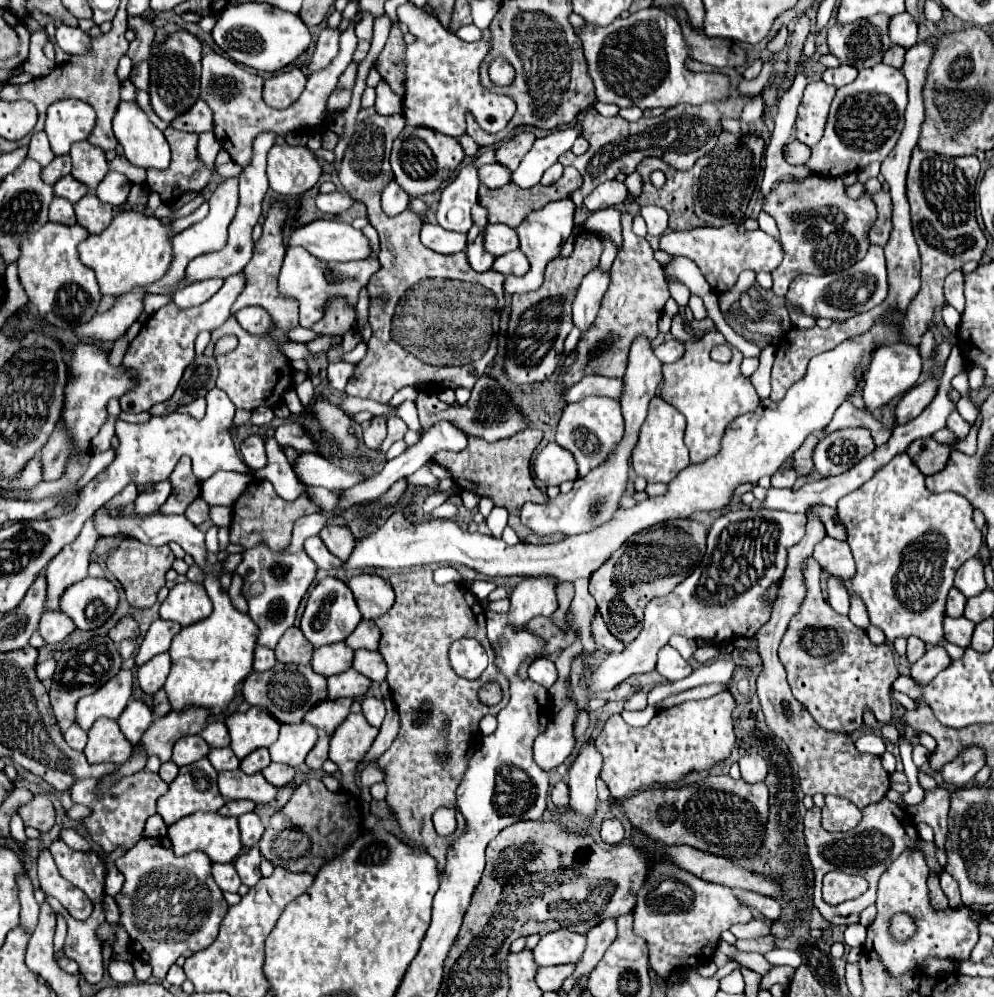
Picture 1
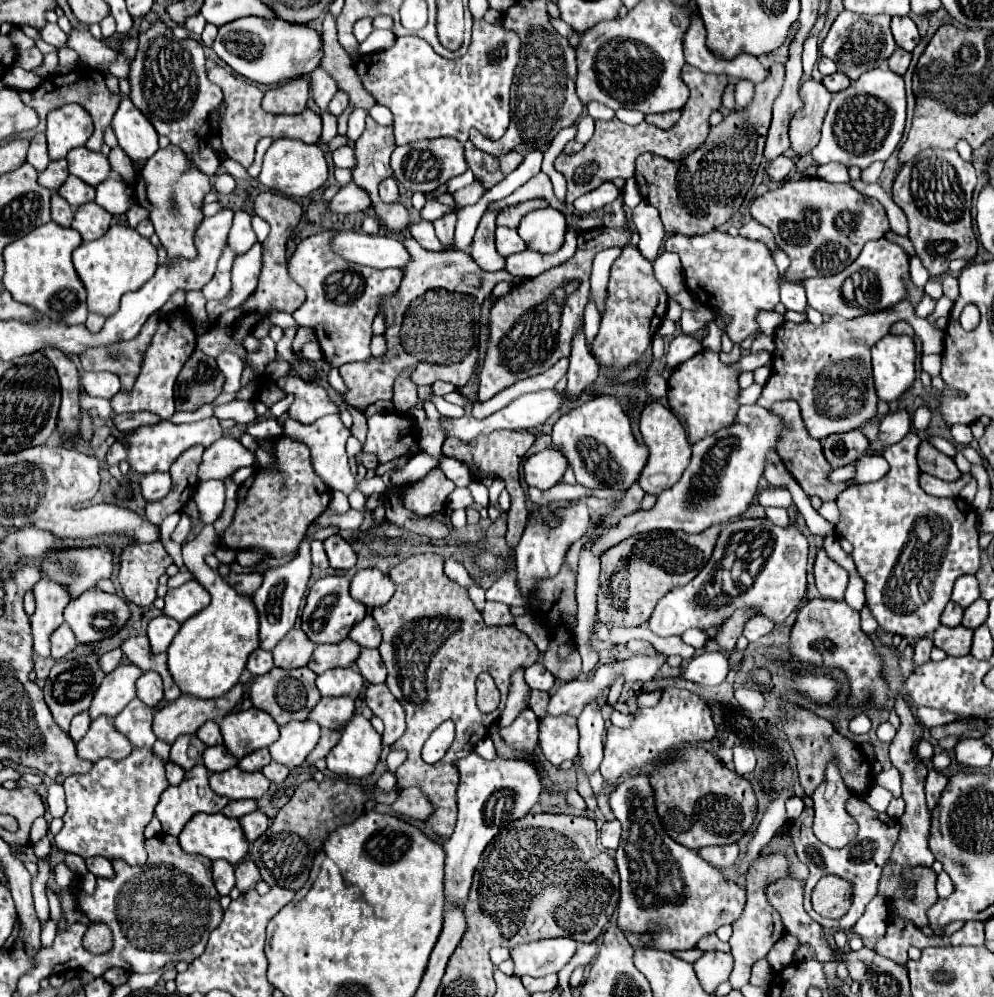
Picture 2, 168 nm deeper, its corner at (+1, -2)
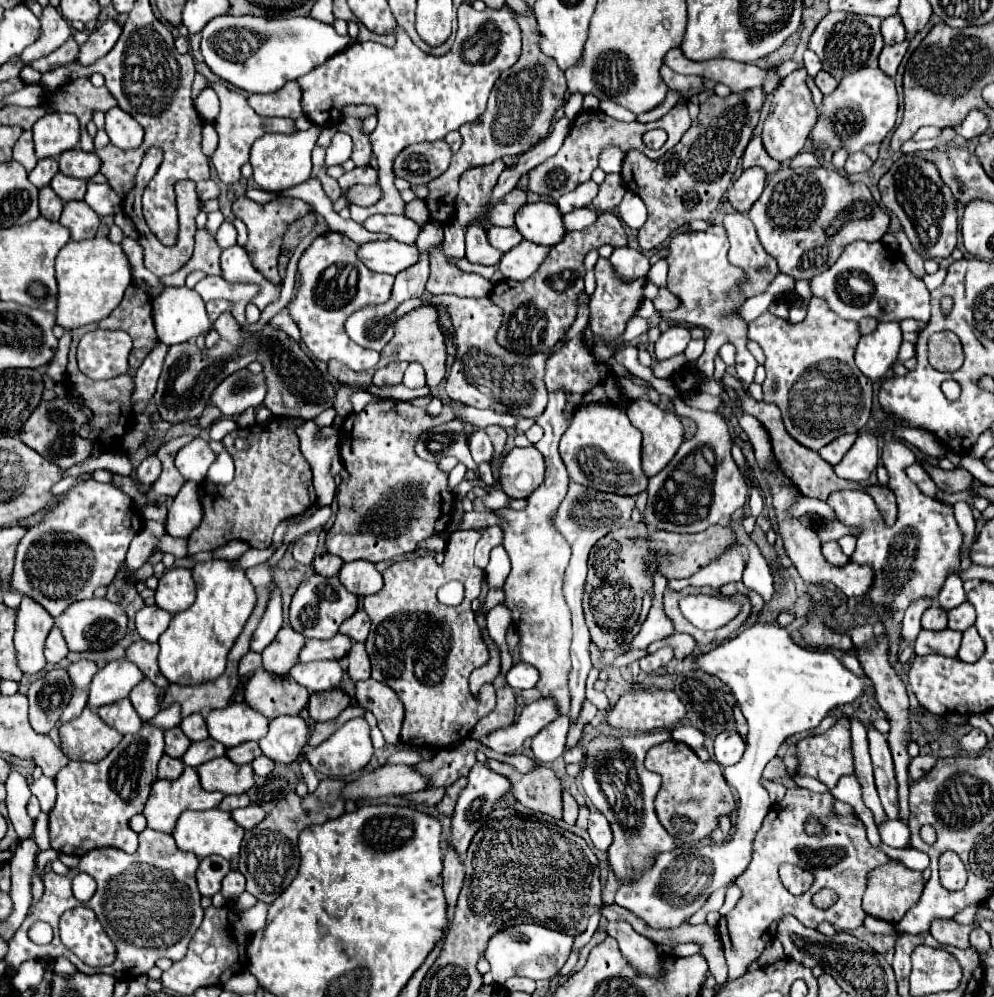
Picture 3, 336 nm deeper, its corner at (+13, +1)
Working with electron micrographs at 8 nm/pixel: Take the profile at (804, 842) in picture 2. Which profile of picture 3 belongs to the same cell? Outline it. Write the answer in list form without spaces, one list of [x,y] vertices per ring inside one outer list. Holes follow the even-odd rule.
[[[796,787],[788,789],[786,797],[780,803],[774,803],[768,811],[762,827],[758,829],[758,835],[754,837],[752,861],[736,879],[736,885],[742,889],[742,897],[718,924],[718,933],[728,963],[728,981],[738,979],[742,973],[746,973],[746,967],[754,959],[758,959],[766,943],[774,939],[778,919],[786,913],[798,917],[798,921],[806,927],[818,927],[818,923],[830,921],[836,931],[854,931],[862,925],[862,919],[866,917],[866,913],[862,911],[866,875],[874,867],[886,863],[888,857],[884,851],[878,851],[868,843],[866,825],[856,815],[842,817],[834,811],[834,801],[836,799],[830,793],[814,793]],[[810,815],[816,815],[824,823],[824,837],[810,837],[804,833],[804,821]],[[782,863],[790,863],[804,871],[810,871],[814,875],[814,883],[810,885],[810,889],[802,895],[792,895],[782,885],[778,875]],[[824,887],[830,887],[838,893],[838,901],[828,911],[820,911],[810,903],[810,897]]]

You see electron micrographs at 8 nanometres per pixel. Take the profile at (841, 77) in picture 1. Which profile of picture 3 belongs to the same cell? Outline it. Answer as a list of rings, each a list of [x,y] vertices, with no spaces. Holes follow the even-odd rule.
[[[820,71],[816,77],[814,77],[814,81],[816,81],[816,85],[818,85],[818,89],[824,93],[824,95],[828,95],[828,93],[832,93],[834,89],[836,89],[836,79],[830,75],[830,73],[826,73],[826,71]]]

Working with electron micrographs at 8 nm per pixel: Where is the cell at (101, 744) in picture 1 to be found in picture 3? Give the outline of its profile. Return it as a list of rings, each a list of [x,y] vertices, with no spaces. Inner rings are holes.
[[[86,707],[80,717],[60,727],[60,741],[68,759],[100,761],[122,741],[122,735]]]

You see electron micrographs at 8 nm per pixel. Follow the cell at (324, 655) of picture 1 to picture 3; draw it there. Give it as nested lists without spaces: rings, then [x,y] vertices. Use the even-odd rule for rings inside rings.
[[[336,633],[334,637],[326,641],[306,641],[306,645],[300,651],[300,661],[316,661],[316,659],[342,659],[348,655],[352,647],[352,639]]]

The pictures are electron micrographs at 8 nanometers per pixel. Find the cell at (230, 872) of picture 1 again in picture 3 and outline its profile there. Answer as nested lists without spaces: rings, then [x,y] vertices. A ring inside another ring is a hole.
[[[210,855],[204,857],[200,861],[200,867],[196,871],[196,879],[198,879],[198,889],[202,895],[212,897],[214,893],[220,891],[220,883],[224,879],[224,875],[230,871],[230,863],[218,855]]]

